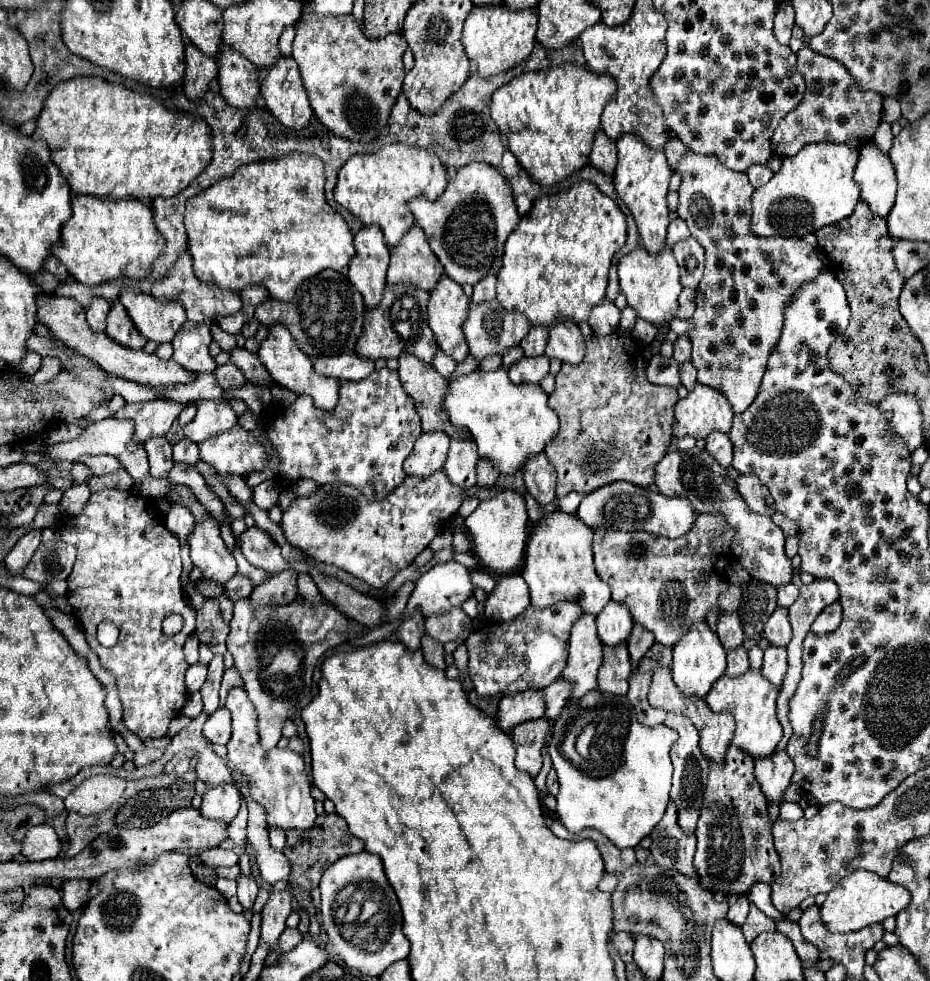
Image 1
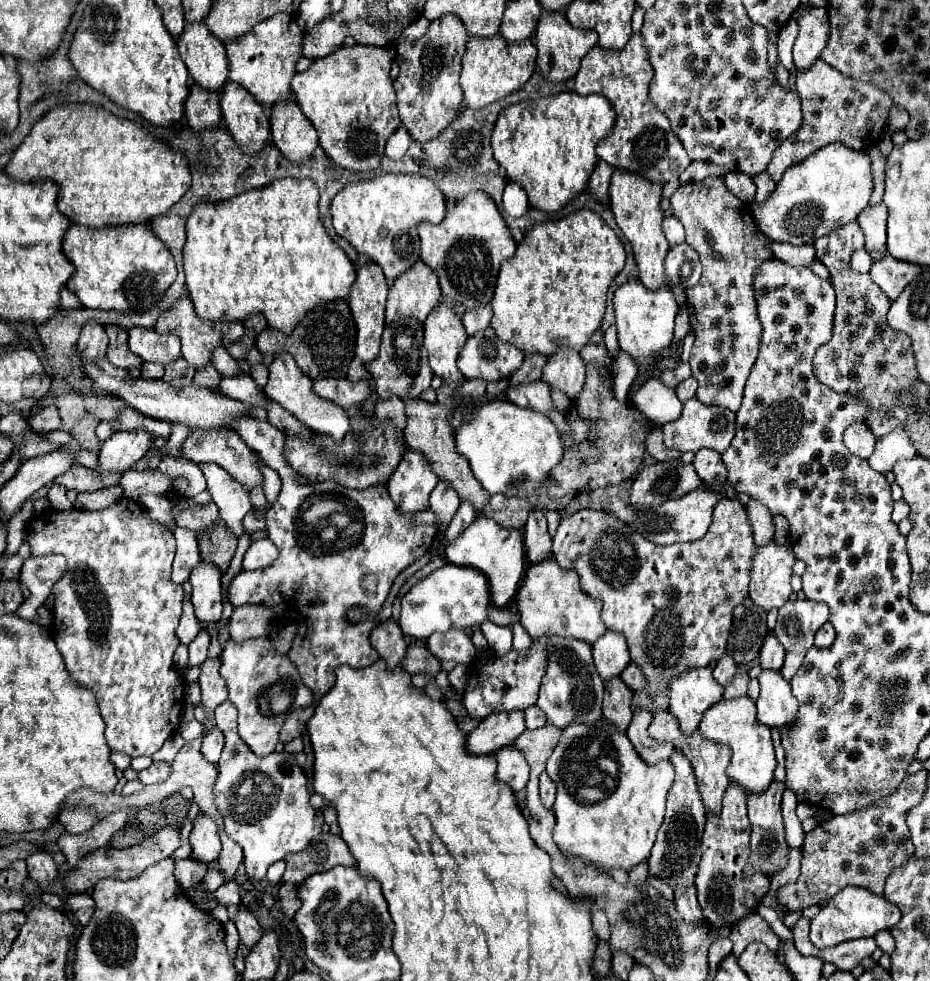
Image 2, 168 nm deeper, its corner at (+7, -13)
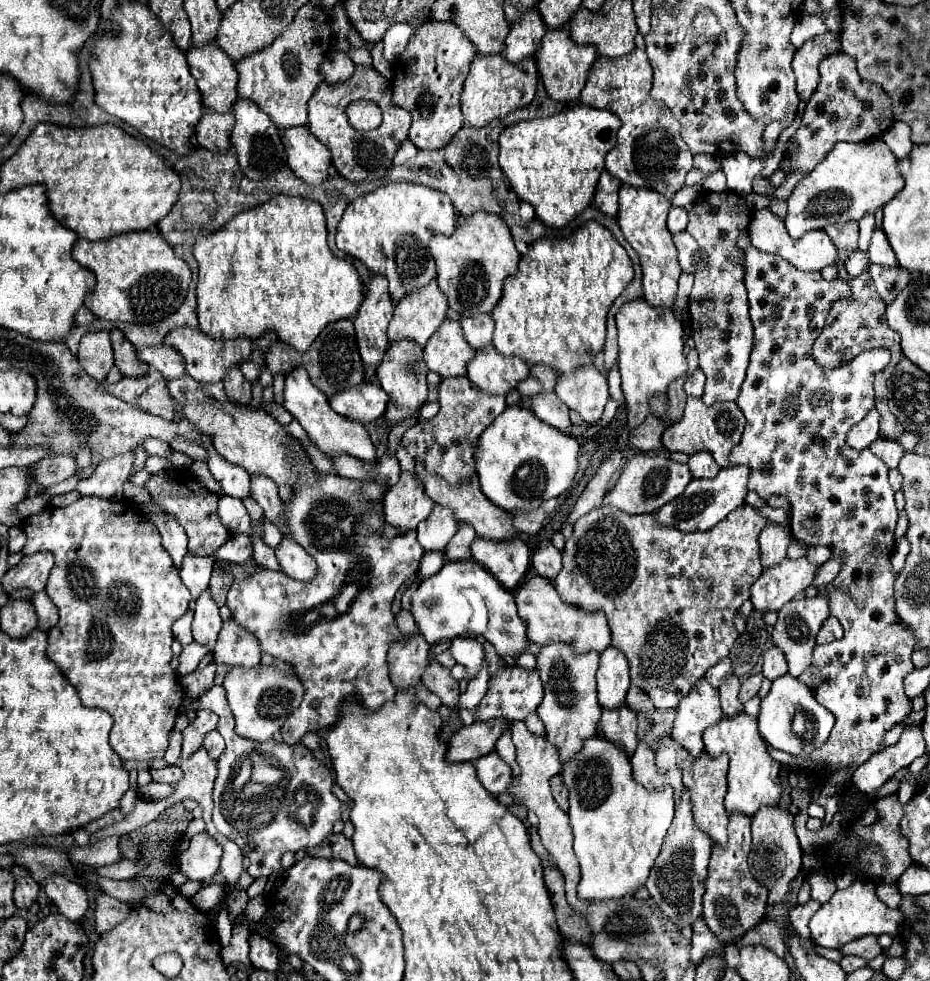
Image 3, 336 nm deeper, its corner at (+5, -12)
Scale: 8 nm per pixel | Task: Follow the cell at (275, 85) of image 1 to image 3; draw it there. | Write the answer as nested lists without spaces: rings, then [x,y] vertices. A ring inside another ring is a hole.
[[[291,127],[283,131],[283,145],[287,151],[287,163],[299,179],[311,187],[327,181],[331,153],[315,135],[307,131],[307,127]]]

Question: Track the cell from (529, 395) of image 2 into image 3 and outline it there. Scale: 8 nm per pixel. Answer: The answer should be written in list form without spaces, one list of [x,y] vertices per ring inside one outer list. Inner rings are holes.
[[[553,391],[539,393],[539,395],[531,397],[531,409],[541,421],[553,425],[561,433],[567,433],[571,429],[569,409],[567,409],[567,405],[563,405],[559,401],[559,397]]]

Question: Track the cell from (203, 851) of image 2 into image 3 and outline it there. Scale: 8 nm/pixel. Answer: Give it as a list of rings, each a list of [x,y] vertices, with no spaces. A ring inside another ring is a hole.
[[[199,833],[191,839],[187,851],[181,853],[179,869],[191,881],[209,883],[219,869],[221,853],[223,851],[217,841],[213,841],[207,833]]]

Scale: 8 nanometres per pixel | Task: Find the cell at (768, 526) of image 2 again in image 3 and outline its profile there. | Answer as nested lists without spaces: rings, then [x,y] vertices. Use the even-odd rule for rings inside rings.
[[[769,523],[759,535],[763,569],[771,569],[771,567],[779,565],[787,557],[789,543],[791,543],[789,529],[781,527],[781,525],[775,525],[775,523]]]

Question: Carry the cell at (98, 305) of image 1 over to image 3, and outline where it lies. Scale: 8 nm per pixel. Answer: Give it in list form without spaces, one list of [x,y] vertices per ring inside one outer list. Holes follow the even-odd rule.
[[[107,331],[87,333],[79,345],[79,363],[81,367],[97,381],[103,381],[113,367],[113,351]]]

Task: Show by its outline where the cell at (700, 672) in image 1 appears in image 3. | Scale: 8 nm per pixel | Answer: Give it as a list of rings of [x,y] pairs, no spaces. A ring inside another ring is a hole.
[[[701,679],[679,703],[671,737],[679,741],[679,745],[687,749],[693,759],[697,759],[705,751],[705,729],[715,725],[721,717],[719,691],[711,687],[707,679]]]

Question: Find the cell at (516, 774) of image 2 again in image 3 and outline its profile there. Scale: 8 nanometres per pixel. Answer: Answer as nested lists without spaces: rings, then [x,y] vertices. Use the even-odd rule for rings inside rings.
[[[493,751],[487,757],[479,757],[475,761],[477,767],[477,779],[481,785],[491,793],[505,793],[511,781],[511,767]]]

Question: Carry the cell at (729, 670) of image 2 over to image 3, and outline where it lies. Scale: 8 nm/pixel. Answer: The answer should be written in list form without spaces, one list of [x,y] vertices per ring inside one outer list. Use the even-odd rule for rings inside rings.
[[[727,677],[719,689],[721,693],[721,707],[723,707],[723,717],[735,717],[737,713],[743,711],[743,705],[739,701],[739,679],[737,677]]]

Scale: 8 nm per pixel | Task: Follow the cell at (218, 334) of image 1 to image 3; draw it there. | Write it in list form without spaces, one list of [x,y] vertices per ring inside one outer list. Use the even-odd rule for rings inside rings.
[[[233,367],[233,369],[229,371],[229,375],[225,377],[223,385],[225,385],[227,397],[229,397],[233,403],[247,405],[247,403],[251,401],[251,383],[241,375],[239,367]]]

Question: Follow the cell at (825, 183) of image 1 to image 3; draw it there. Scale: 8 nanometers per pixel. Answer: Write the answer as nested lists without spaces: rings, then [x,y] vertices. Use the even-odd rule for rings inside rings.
[[[875,137],[871,141],[861,141],[861,143],[837,143],[831,153],[803,179],[797,183],[793,189],[791,197],[787,199],[787,219],[785,227],[793,239],[803,237],[811,229],[823,229],[829,223],[847,223],[847,221],[859,221],[865,215],[873,213],[877,209],[883,209],[887,201],[895,197],[895,193],[903,189],[903,177],[897,167],[897,157],[891,153],[883,137]]]

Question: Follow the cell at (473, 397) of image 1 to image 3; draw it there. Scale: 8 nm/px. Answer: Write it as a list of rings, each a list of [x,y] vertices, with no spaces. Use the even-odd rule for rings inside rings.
[[[507,407],[479,439],[477,475],[481,491],[491,503],[509,513],[533,511],[541,501],[559,497],[573,483],[577,471],[579,441],[559,433],[523,407]]]

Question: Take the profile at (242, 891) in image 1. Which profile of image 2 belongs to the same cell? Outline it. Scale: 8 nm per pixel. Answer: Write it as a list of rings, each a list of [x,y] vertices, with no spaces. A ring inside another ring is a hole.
[[[239,904],[239,908],[237,908],[237,914],[235,914],[235,926],[237,926],[237,930],[239,930],[239,936],[241,936],[241,942],[245,944],[245,946],[255,946],[257,944],[257,940],[261,938],[261,926],[259,926],[259,922],[257,922],[257,918],[243,906],[243,904]]]

